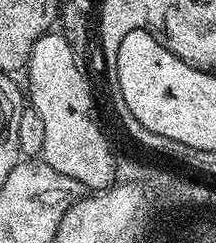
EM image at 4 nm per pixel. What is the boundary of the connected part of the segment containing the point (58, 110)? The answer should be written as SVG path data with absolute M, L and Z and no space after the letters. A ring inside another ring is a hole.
M51 31L43 35L32 47L24 76L30 80L28 101L44 122L46 152L44 160L60 175L84 183L87 190L103 191L114 185L116 157L110 154L107 134L90 125L90 100L86 85L82 85L84 71L72 47L62 38L61 32Z

